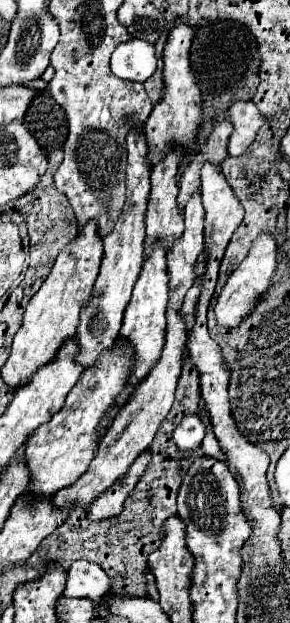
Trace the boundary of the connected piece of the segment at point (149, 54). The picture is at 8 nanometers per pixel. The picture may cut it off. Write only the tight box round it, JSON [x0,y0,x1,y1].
[110,38,156,82]

